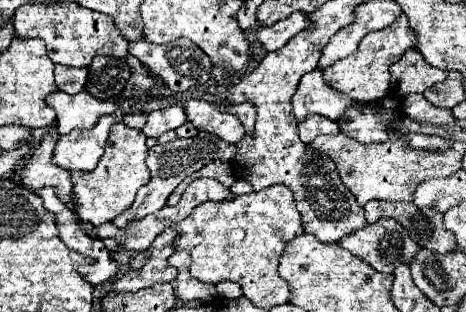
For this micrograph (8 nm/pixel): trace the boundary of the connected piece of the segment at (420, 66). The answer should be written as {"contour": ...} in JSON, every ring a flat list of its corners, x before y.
{"contour":[[412,49,390,67,390,75,390,93,398,99,404,99,412,93,424,93,428,87,444,81,446,71,424,63,424,57]]}

